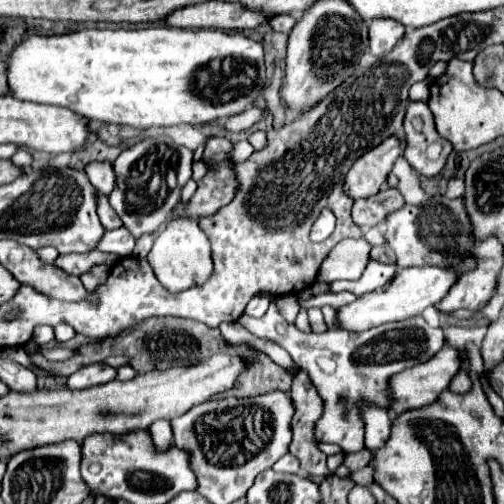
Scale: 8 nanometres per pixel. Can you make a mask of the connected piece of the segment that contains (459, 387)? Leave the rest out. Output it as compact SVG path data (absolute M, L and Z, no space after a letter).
M458 372L458 376L450 382L450 390L456 392L456 394L464 394L470 388L472 388L472 380L470 380L470 376L466 372Z

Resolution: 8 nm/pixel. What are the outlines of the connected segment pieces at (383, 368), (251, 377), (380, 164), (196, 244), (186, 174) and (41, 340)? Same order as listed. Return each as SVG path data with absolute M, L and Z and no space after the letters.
M272 302L262 318L241 316L238 321L254 332L254 336L280 344L292 360L308 372L324 402L324 412L316 420L314 436L318 442L338 444L344 452L358 452L364 448L364 424L354 404L358 400L366 400L388 408L390 376L430 360L444 346L442 328L432 328L422 316L382 324L378 328L370 328L370 332L342 332L342 328L338 328L324 334L304 334L294 324L288 324Z
M258 352L258 360L254 360L254 364L250 368L246 368L246 372L242 372L242 376L238 376L234 388L230 388L228 392L222 392L218 398L224 396L236 396L236 398L248 398L248 396L258 396L258 394L266 394L272 390L290 390L292 384L292 376L288 370L284 370L282 366L274 364L266 354Z
M390 136L386 142L378 144L378 148L366 152L366 156L358 158L358 162L350 168L344 182L344 192L354 200L378 194L400 154L402 144L396 136Z
M172 218L156 234L154 246L148 254L148 262L154 268L154 274L158 276L162 286L170 292L182 292L190 286L204 284L214 266L210 258L210 242L194 218Z
M168 136L144 138L122 150L112 166L116 186L108 196L110 206L122 218L124 228L138 240L142 234L158 232L178 204L182 186L192 178L192 150L176 144Z
M38 326L38 328L34 330L34 342L36 342L36 344L44 346L44 344L48 344L50 340L54 340L54 330L52 330L50 326Z

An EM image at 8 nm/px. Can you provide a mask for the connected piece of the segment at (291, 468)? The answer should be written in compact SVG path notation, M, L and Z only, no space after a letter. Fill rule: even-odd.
M284 454L274 466L272 466L274 472L288 472L288 474L296 474L300 470L300 464L298 460L292 456L292 454Z

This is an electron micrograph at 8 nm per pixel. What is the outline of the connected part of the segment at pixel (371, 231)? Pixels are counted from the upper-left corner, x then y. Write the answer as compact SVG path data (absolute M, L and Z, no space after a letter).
M372 226L372 228L362 228L364 238L372 246L384 246L384 228L382 226Z

